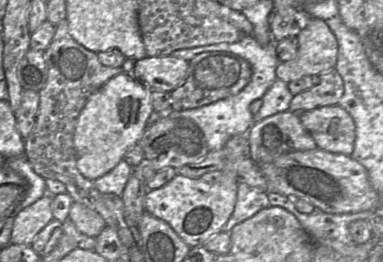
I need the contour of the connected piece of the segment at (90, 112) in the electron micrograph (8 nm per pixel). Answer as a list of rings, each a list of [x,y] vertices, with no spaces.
[[[129,73],[112,77],[90,95],[79,114],[73,136],[77,168],[85,178],[94,181],[102,177],[132,146],[139,144],[154,111],[151,95],[152,90]]]

